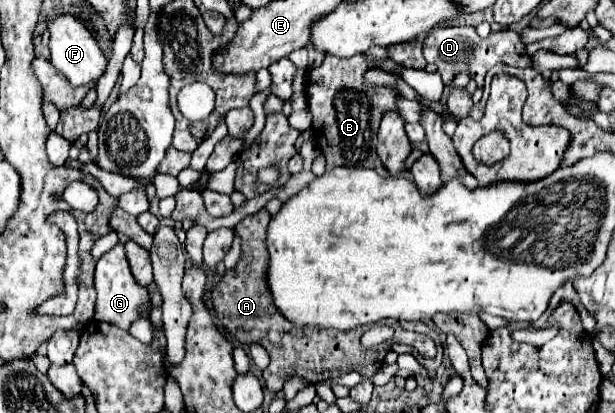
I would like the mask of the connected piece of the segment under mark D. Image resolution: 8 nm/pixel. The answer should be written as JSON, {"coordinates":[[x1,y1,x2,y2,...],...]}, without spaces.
{"coordinates":[[436,27,428,33,424,39,424,59,428,63,434,63,438,67,438,73,442,75,444,85,448,85,462,69,468,69,468,75,472,81,476,81,478,89,484,85,484,75,488,73,490,67,496,63,514,63,514,49,516,49,516,67,526,69,532,65,530,55,526,53,526,45,520,39,520,33,516,31,496,31,490,33,486,39,482,39,474,27]]}

